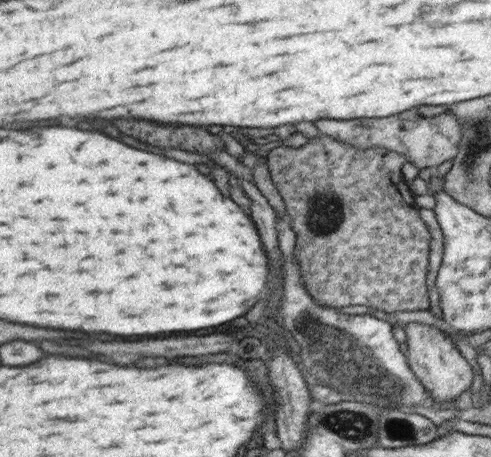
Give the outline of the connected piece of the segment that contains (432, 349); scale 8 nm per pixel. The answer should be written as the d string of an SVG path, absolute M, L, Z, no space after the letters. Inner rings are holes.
M420 323L408 324L405 329L408 346L407 362L416 378L426 388L426 392L434 398L434 402L452 402L469 389L473 383L475 371L462 357L456 344L452 344L447 334L440 332L436 327Z

